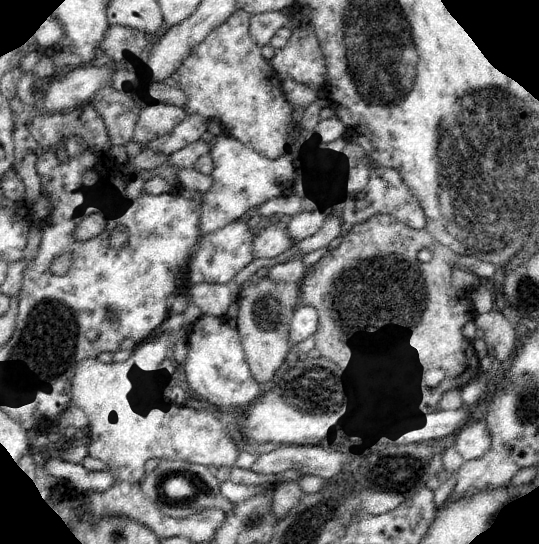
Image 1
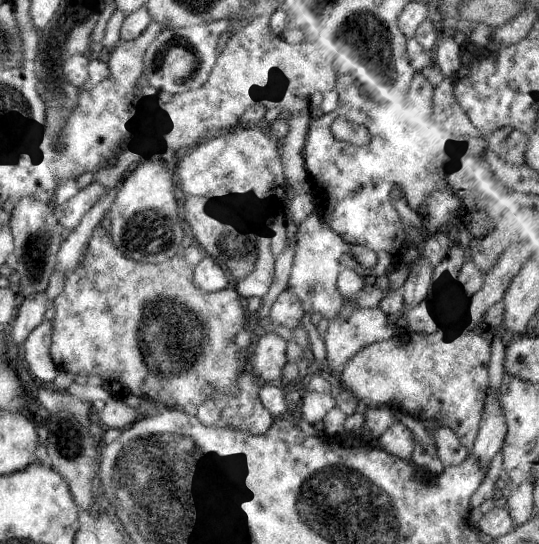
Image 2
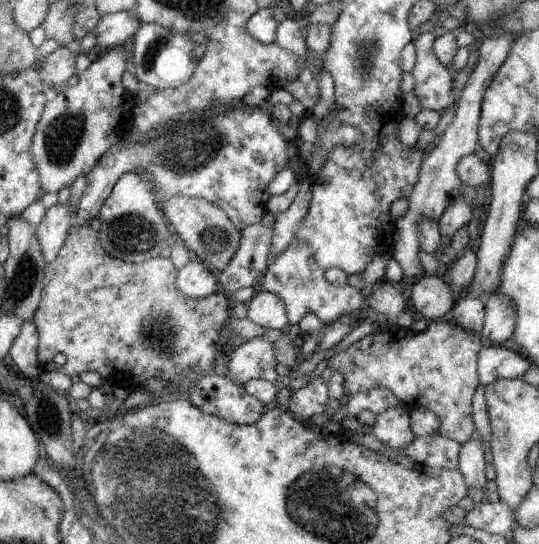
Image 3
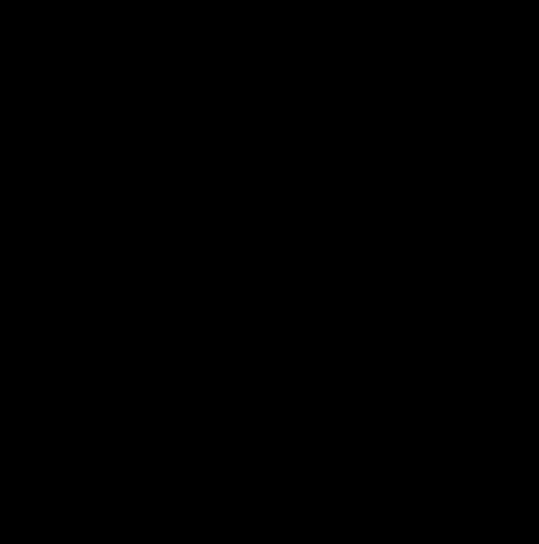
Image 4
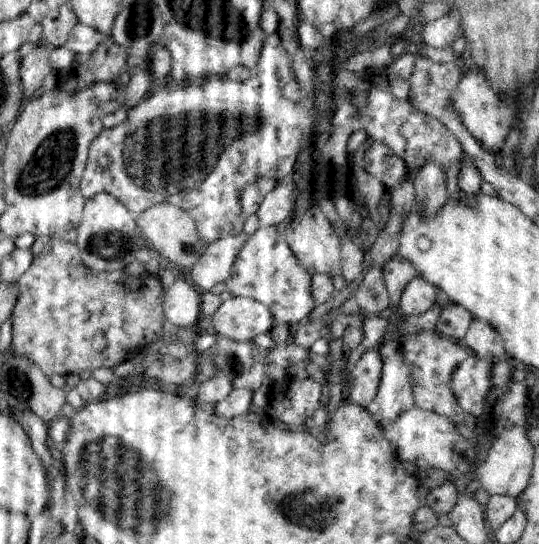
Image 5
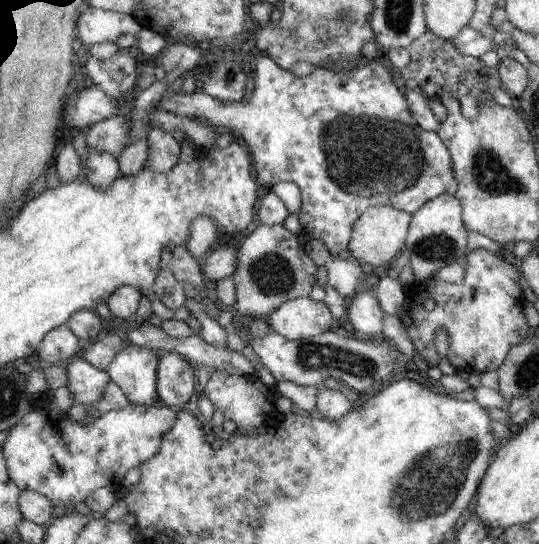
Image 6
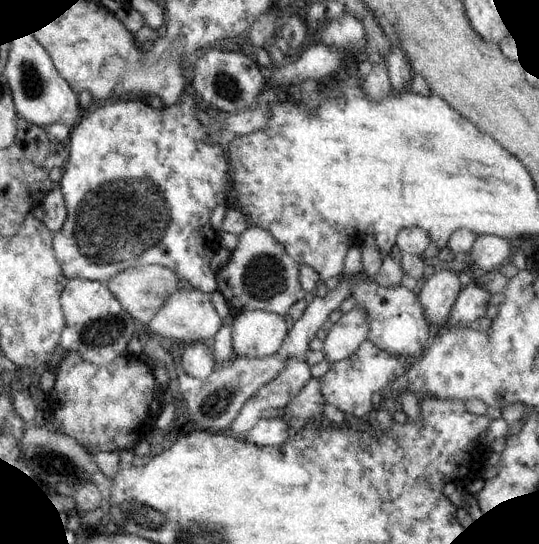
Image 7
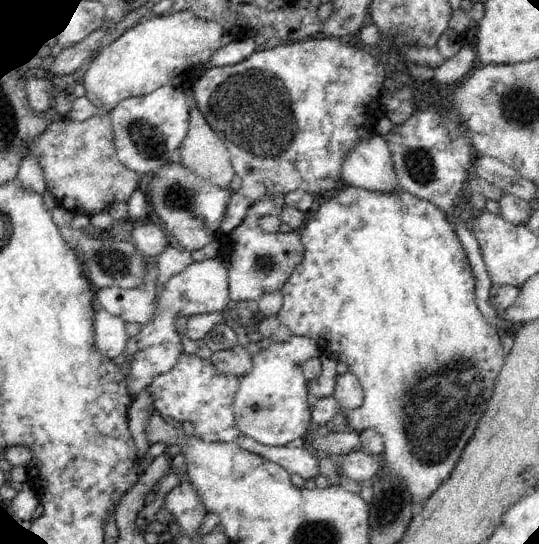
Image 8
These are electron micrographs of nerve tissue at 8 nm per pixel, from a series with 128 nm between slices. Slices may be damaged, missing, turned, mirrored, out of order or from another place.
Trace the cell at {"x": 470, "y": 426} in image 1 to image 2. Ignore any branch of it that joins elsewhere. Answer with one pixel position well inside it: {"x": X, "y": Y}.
{"x": 0, "y": 306}

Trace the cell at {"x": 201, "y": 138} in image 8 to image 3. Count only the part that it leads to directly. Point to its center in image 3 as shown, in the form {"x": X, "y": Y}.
{"x": 202, "y": 227}

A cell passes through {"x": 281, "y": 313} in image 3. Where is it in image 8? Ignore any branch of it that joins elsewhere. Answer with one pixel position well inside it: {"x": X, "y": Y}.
{"x": 201, "y": 288}

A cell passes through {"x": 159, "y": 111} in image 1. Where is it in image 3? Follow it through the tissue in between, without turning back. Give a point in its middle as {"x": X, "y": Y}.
{"x": 432, "y": 299}

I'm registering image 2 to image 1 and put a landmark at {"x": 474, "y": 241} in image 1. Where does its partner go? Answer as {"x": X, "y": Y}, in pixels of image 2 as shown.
{"x": 154, "y": 445}

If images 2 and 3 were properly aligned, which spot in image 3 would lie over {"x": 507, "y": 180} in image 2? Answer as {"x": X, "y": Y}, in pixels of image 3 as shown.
{"x": 513, "y": 184}

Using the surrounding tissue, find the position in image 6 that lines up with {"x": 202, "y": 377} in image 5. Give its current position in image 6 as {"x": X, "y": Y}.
{"x": 336, "y": 377}

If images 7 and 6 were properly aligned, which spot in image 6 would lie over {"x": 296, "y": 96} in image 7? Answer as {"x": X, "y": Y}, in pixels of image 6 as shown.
{"x": 168, "y": 125}

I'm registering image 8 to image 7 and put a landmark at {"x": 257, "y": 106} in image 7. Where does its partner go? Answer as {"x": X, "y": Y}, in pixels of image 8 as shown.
{"x": 419, "y": 198}

